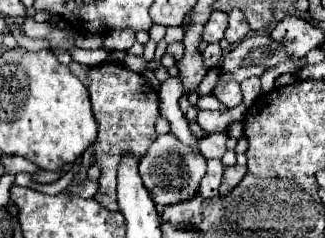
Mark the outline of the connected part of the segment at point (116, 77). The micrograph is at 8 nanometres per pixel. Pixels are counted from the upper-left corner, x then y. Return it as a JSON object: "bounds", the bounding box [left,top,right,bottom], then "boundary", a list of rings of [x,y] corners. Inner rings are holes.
{"bounds":[70,62,160,211],"boundary":[[[70,62],[70,70],[86,84],[92,100],[92,112],[98,122],[98,136],[92,144],[94,160],[100,166],[98,194],[94,200],[110,211],[117,211],[117,170],[122,156],[131,152],[136,158],[143,157],[156,138],[154,124],[160,116],[158,112],[158,94],[146,82],[146,78],[122,62],[102,62],[102,66],[86,66]]]}

